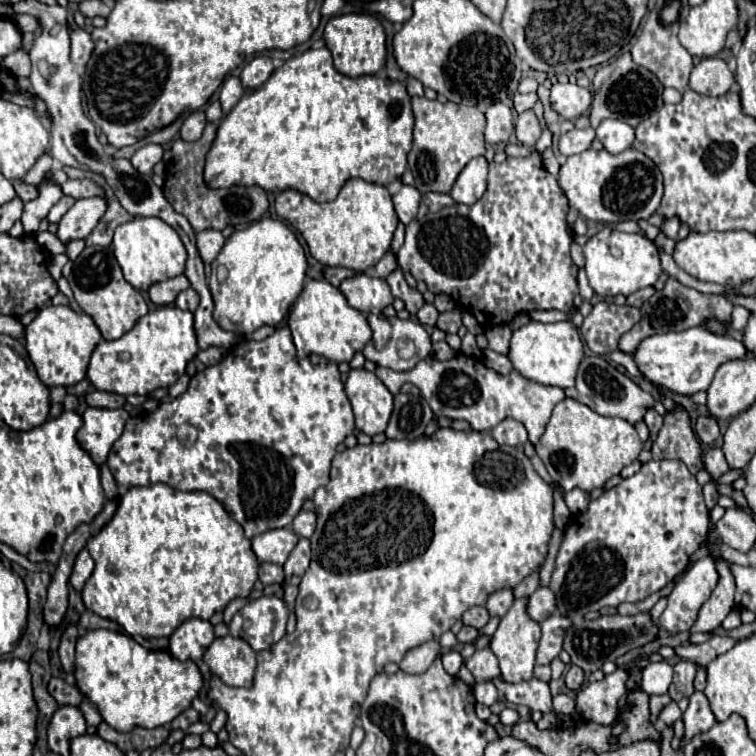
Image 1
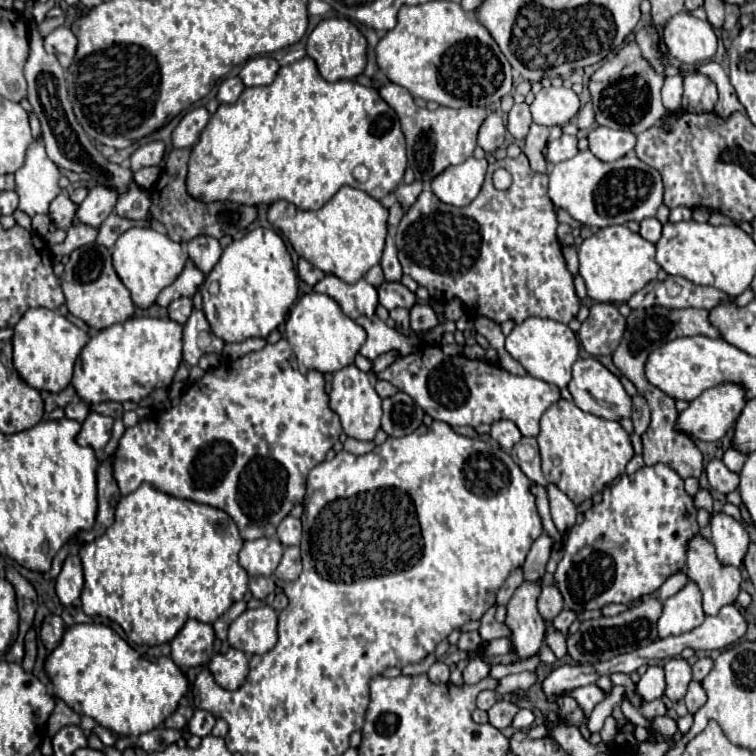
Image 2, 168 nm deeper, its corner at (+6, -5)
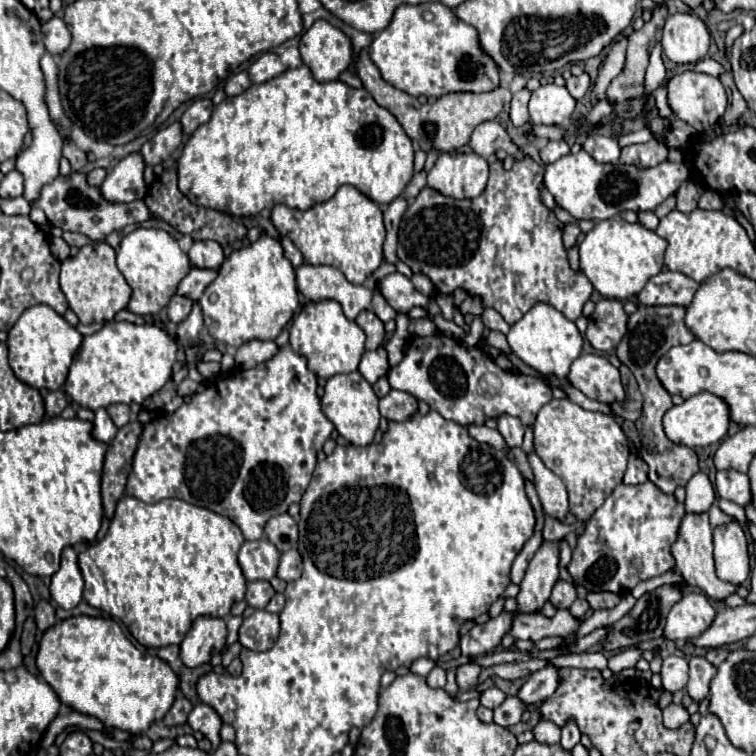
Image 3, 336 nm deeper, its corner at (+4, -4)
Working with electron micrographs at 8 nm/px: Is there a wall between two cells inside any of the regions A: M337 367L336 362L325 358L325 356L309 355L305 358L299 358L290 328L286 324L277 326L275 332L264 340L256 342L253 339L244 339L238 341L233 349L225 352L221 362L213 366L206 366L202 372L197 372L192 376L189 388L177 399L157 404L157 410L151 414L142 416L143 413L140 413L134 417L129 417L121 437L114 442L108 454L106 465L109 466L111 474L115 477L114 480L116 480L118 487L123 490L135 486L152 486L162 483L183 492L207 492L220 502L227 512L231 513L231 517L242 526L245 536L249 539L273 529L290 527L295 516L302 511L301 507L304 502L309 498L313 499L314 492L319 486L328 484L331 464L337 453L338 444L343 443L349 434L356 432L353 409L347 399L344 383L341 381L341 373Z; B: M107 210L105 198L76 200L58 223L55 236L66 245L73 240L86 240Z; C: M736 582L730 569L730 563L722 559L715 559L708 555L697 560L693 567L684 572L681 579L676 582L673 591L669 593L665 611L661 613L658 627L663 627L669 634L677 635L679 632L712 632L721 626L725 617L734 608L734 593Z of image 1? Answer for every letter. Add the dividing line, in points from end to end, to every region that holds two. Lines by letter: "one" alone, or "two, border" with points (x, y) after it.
A: one
B: one
C: two, border (717, 559), (718, 581), (698, 609), (690, 630)

